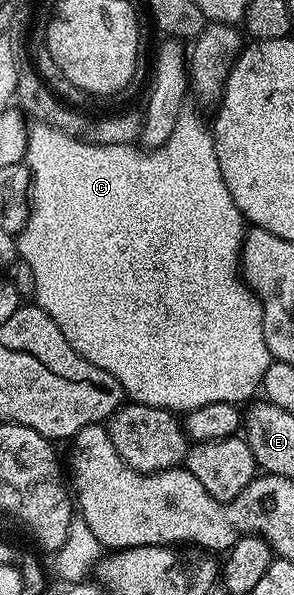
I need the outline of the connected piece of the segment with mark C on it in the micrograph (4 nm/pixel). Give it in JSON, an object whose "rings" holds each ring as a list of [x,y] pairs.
{"rings":[[[186,106],[174,122],[170,138],[166,138],[162,147],[151,150],[141,150],[131,144],[102,146],[82,142],[78,138],[62,134],[62,130],[54,130],[36,122],[28,130],[26,163],[32,174],[30,207],[28,221],[16,236],[16,250],[19,259],[26,261],[34,274],[34,300],[37,307],[43,308],[48,317],[62,330],[72,349],[94,366],[110,373],[123,386],[125,397],[138,404],[149,404],[155,408],[169,410],[181,408],[181,413],[187,414],[190,410],[206,406],[210,402],[239,405],[240,400],[251,401],[261,391],[266,370],[274,361],[266,346],[264,315],[260,309],[260,301],[244,283],[240,270],[240,247],[244,244],[246,221],[234,198],[230,198],[230,190],[222,178],[216,147],[212,141],[212,129],[206,120],[204,124],[203,118],[192,106]]]}

